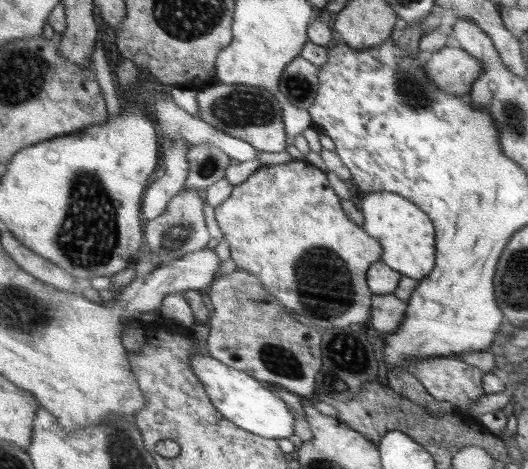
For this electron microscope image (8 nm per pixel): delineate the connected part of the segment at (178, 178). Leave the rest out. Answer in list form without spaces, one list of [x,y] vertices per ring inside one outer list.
[[[182,138],[165,145],[162,163],[165,172],[161,178],[146,188],[146,195],[142,200],[142,215],[146,217],[146,221],[162,215],[166,211],[168,202],[185,189],[188,173],[185,159],[190,147],[192,145]]]

